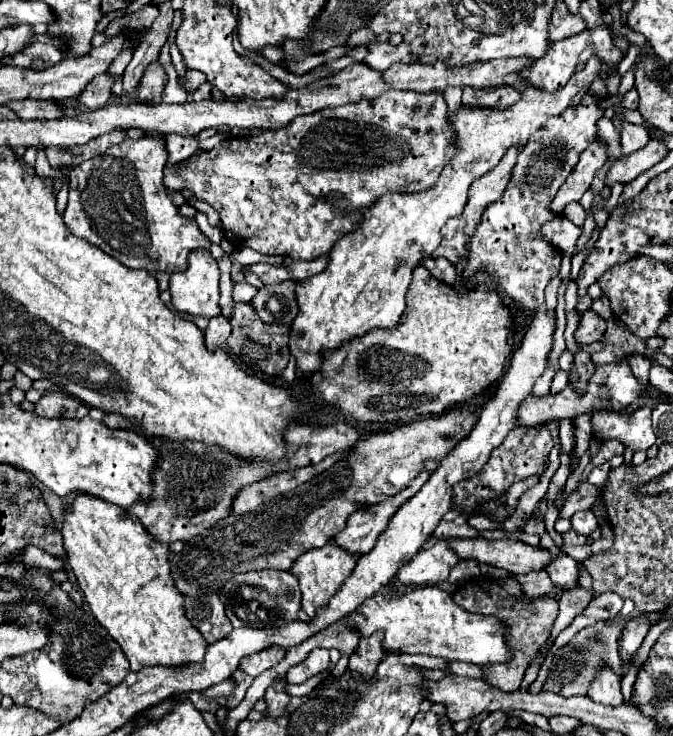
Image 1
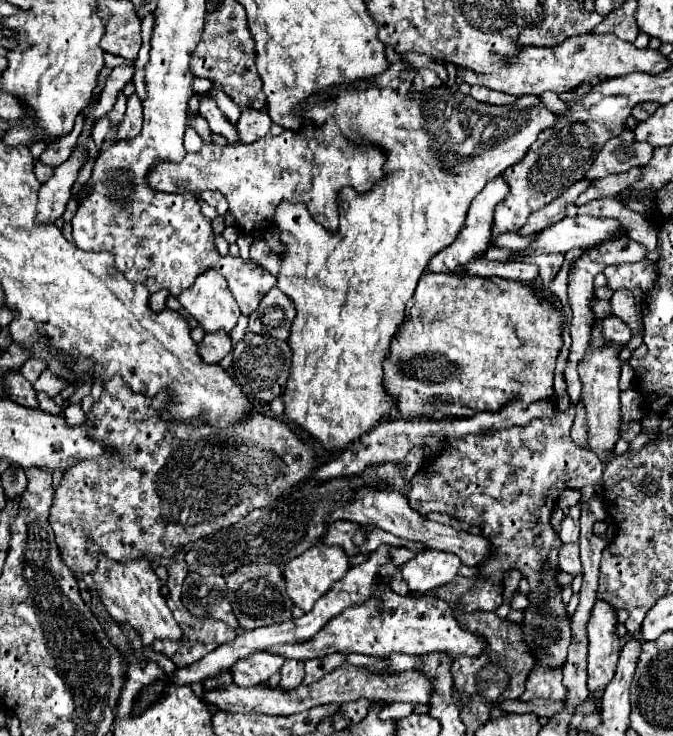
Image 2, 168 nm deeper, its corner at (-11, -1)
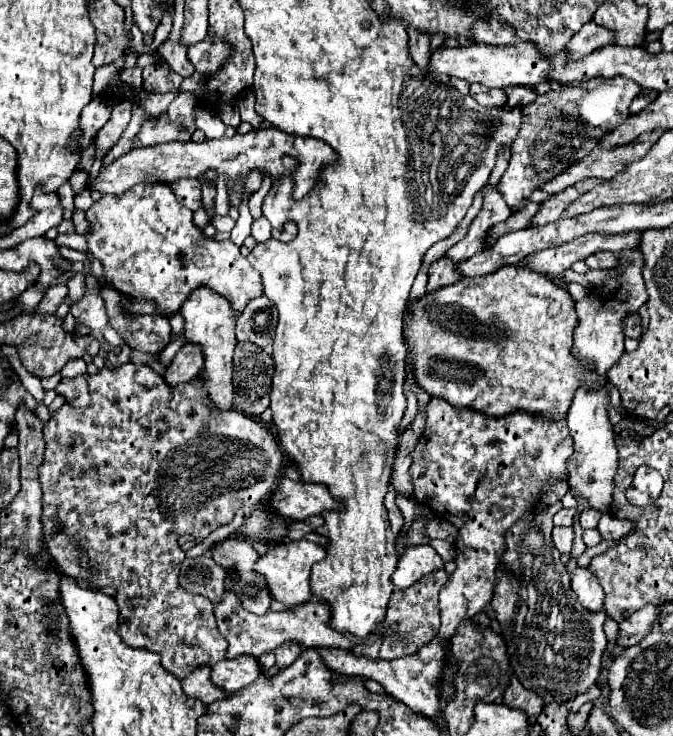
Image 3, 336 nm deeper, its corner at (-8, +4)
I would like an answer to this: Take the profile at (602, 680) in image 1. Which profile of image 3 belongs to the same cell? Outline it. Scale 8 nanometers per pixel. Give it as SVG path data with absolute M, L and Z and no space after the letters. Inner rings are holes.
M575 568L571 578L571 588L581 600L581 606L589 612L603 612L605 592L599 586L597 578L587 568Z

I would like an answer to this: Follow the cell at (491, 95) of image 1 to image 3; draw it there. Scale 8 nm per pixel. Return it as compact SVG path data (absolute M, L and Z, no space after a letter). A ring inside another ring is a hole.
M473 84L471 92L469 92L479 104L483 106L503 106L507 104L507 94L503 90L493 90L493 88L485 88L481 84Z

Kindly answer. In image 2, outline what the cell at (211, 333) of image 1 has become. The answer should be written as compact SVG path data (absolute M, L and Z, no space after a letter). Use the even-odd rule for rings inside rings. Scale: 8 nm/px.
M216 331L216 333L208 333L200 343L198 343L198 353L200 357L212 365L218 363L228 351L232 349L232 341L224 331Z

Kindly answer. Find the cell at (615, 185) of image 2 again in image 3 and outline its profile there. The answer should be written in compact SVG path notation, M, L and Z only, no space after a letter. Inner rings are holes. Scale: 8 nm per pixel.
M589 178L589 180L583 180L583 182L577 182L573 186L569 186L565 192L549 198L547 202L543 202L541 206L541 212L537 212L537 216L533 218L533 226L541 226L541 224L549 224L553 220L559 220L559 216L567 210L567 206L571 202L575 202L579 196L583 196L585 192L597 188L599 184L603 184L605 180L601 178Z

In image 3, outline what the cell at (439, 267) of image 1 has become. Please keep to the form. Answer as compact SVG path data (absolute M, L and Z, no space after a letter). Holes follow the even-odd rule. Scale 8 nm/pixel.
M625 232L617 236L583 236L583 240L573 240L573 244L561 244L557 248L547 248L543 252L535 252L521 260L523 266L549 276L559 276L561 272L569 270L573 262L585 260L593 252L609 250L609 252L623 252L637 246L637 232Z

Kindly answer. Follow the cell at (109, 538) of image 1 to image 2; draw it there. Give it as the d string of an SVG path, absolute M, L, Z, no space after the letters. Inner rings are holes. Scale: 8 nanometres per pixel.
M100 557L98 571L94 573L94 581L98 585L100 599L106 605L108 613L116 621L128 621L132 629L140 635L144 647L150 647L154 639L170 639L170 641L182 639L182 629L174 621L164 601L164 595L160 593L160 579L154 575L150 563L144 557L128 563L116 563L106 557Z

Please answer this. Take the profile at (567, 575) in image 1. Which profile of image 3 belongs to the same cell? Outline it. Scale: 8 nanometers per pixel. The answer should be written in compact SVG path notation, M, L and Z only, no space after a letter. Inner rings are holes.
M553 528L553 544L561 554L569 554L573 548L575 530L573 528Z

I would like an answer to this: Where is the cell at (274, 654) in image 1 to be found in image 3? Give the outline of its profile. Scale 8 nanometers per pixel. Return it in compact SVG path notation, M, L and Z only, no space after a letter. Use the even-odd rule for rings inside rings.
M241 654L237 658L225 658L221 664L213 664L213 682L223 686L227 692L237 692L253 684L261 674L261 664L251 654Z

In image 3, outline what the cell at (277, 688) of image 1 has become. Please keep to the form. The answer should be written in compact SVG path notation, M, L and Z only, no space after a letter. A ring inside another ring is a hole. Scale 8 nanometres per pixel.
M281 646L277 648L275 656L277 656L277 668L285 670L287 666L291 666L301 654L301 646Z

